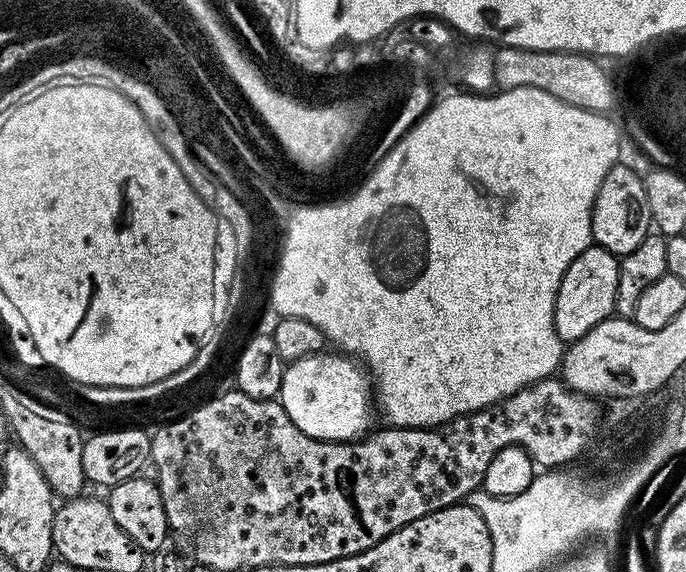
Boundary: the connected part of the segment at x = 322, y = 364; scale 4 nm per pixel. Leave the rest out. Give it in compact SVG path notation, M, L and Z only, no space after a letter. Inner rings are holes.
M325 350L301 360L291 361L285 367L278 399L286 414L290 414L290 422L294 422L294 426L298 426L302 434L310 434L310 438L315 440L354 440L373 427L374 388L370 383L369 373L351 355L331 351Z

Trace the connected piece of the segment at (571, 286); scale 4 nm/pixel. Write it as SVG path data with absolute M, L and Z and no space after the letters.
M595 246L582 250L582 254L570 262L566 274L562 274L558 298L554 302L554 326L560 340L571 342L582 338L582 334L594 330L598 322L609 319L615 313L619 269L617 256L610 250Z

